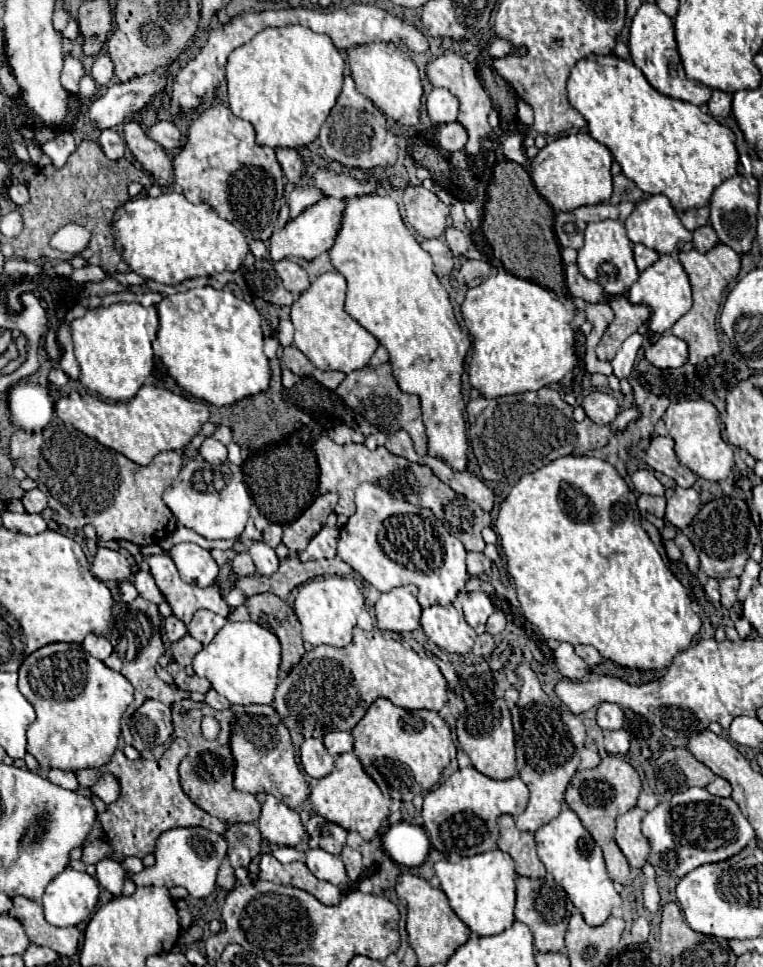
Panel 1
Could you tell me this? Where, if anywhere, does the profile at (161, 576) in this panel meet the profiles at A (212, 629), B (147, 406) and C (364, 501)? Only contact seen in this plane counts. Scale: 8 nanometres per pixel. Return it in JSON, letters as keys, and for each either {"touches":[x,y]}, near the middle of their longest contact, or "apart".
{"A":{"touches":[208,610]},"B":"apart","C":"apart"}

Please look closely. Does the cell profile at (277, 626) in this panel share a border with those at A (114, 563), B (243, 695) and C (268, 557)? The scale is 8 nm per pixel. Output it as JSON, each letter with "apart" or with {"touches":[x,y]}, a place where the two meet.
{"A":"apart","B":{"touches":[266,628]},"C":"apart"}

